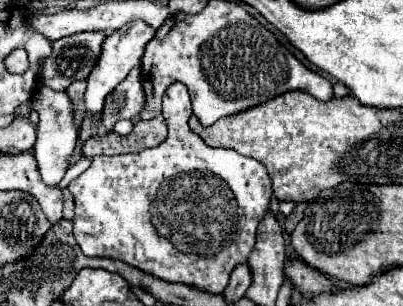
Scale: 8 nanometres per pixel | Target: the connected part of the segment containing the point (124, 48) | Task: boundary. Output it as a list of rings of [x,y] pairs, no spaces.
[[[130,22],[124,28],[120,28],[120,30],[116,30],[116,32],[106,36],[106,40],[102,42],[102,52],[100,52],[100,56],[96,60],[96,66],[92,68],[92,72],[88,76],[88,88],[86,88],[86,96],[84,96],[88,114],[92,114],[92,116],[100,114],[106,96],[128,76],[128,72],[132,68],[140,66],[140,60],[142,60],[142,54],[144,54],[144,46],[152,40],[154,32],[156,30],[150,28],[146,22]]]

